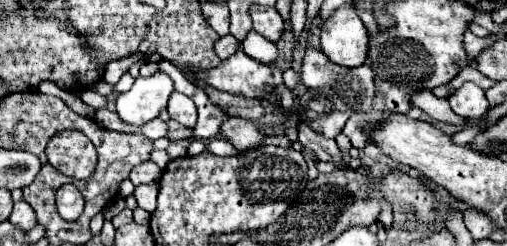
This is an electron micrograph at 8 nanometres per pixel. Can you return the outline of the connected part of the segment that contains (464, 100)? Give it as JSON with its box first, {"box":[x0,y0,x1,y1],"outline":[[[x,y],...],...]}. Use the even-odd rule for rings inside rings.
{"box":[448,81,490,119],"outline":[[[466,81],[460,89],[456,89],[448,97],[448,101],[450,101],[452,111],[464,119],[466,117],[482,117],[490,109],[484,91],[476,83],[470,83],[470,81]]]}

